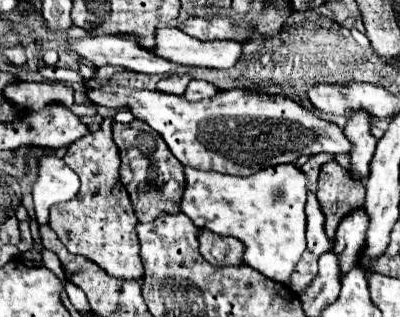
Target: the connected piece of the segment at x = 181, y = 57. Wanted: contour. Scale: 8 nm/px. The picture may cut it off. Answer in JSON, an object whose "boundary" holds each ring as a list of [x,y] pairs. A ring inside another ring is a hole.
{"boundary":[[[161,27],[157,29],[155,47],[151,53],[179,63],[179,65],[205,65],[215,69],[233,67],[241,53],[243,45],[235,41],[199,41],[195,37],[187,37],[177,27]]]}

